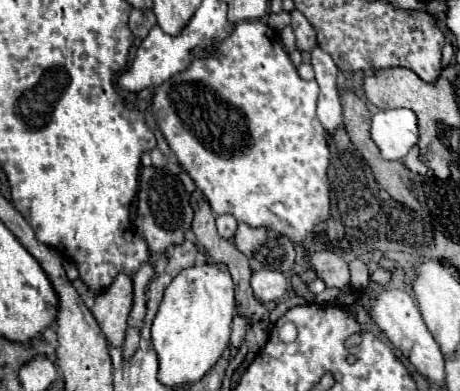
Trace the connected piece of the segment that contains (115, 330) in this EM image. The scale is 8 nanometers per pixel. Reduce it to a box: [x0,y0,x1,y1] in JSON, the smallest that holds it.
[93,273,133,347]

